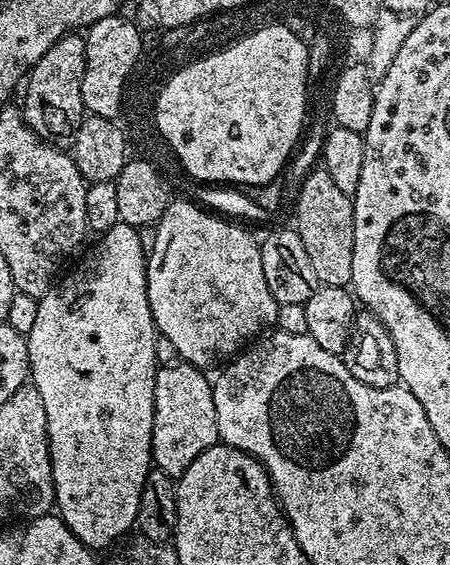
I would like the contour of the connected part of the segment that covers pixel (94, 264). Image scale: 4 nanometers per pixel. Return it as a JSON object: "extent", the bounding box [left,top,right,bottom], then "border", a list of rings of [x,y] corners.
{"extent":[26,221,157,548],"border":[[[118,221],[114,228],[95,239],[96,247],[80,262],[80,267],[64,282],[64,287],[53,288],[38,299],[38,317],[34,328],[26,335],[28,340],[28,369],[30,382],[38,388],[38,396],[42,396],[42,404],[46,408],[46,424],[48,425],[48,451],[52,461],[52,479],[56,493],[55,509],[58,517],[72,529],[79,542],[89,548],[108,546],[115,538],[120,538],[136,525],[138,516],[138,500],[142,496],[142,488],[146,484],[146,476],[152,461],[152,421],[154,420],[154,380],[157,364],[154,356],[154,340],[157,336],[156,322],[150,312],[148,299],[148,260],[146,251],[138,240],[137,227]]]}

